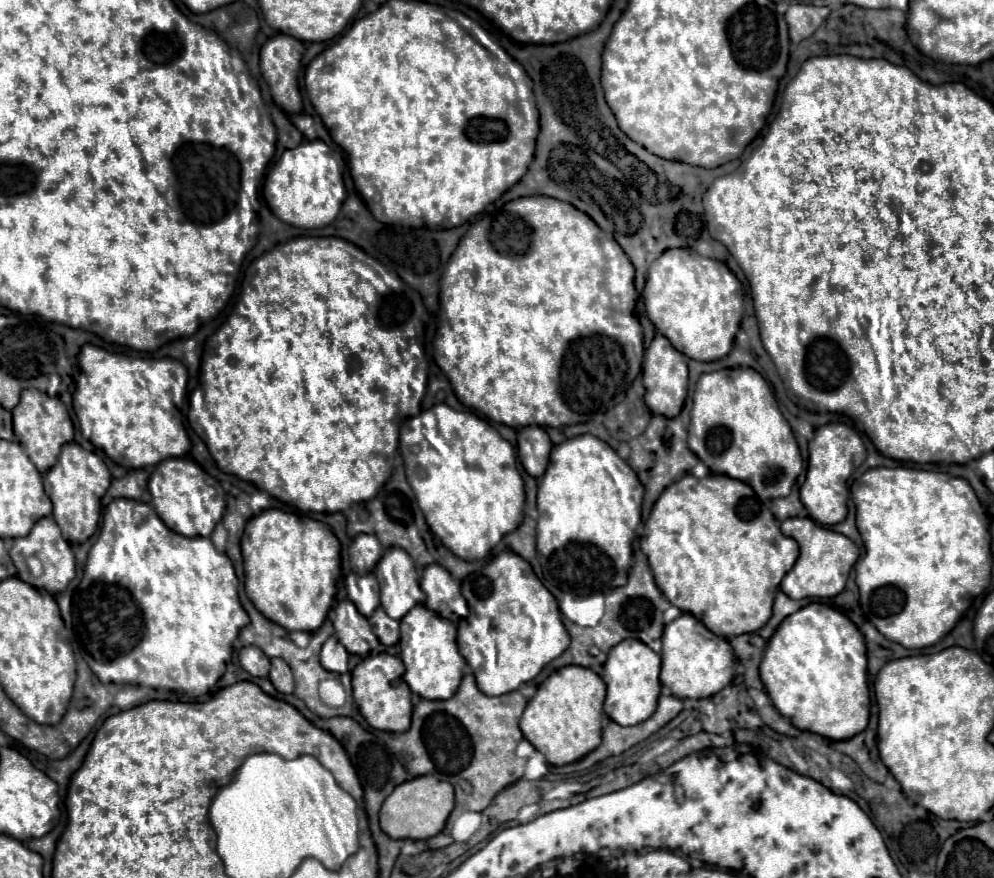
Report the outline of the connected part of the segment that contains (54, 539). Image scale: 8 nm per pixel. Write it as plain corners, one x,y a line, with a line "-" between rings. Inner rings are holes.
43,517
43,519
39,519
39,521
33,525
33,529
31,529
31,533
29,533
27,537
13,539
13,545
11,545
9,553
11,553
11,559
13,559
15,567
17,567
17,577
19,577
21,581
27,581
27,583
39,587
39,589
49,591
51,595
63,593
63,591
67,589
69,581
75,577
75,555
73,555
69,543
61,537
59,527
55,525
55,519
53,519
53,517
-
31,555
37,557
37,559
43,563
43,573
41,573
41,577
33,577
31,571
27,569
27,557
31,557

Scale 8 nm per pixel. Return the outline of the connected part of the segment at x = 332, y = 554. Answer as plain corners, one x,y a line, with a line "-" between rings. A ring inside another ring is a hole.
267,509
245,527
241,539
241,551
245,561
245,591
251,603
273,623
285,631
317,631
327,619
327,611
335,601
335,583
339,577
339,541
333,531
303,513
287,513
281,509

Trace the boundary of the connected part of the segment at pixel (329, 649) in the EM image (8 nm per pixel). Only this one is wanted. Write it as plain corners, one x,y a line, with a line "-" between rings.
329,637
321,649
321,665
333,673
347,673
347,661
349,661
347,649
343,649
337,637

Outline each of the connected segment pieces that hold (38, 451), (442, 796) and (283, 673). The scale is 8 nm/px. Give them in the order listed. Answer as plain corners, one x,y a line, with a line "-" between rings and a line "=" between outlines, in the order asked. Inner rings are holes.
25,389
21,393
19,405
11,413
15,441
23,447
23,451
35,463
35,467
45,475
47,469
51,469
51,465
55,465
61,447
65,443
73,441
73,423
67,413
67,407
57,396
49,396
37,389
=
433,775
415,777
411,781
405,781
403,785
397,785
387,797
387,801
381,807
379,819
381,829
391,839
429,839
443,831
445,821
453,809
453,785
449,781
441,781
=
279,657
271,659
269,679
271,679
271,683
275,685
275,689
279,693
285,693
285,695
287,693
293,693
293,675
291,675
289,665
283,659
279,659

